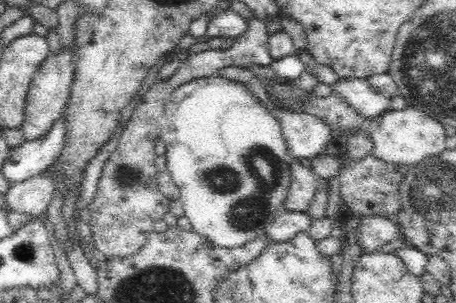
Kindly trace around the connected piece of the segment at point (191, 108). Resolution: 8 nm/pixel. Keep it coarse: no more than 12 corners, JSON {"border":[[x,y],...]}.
{"border":[[218,74],[181,84],[159,138],[191,230],[264,235],[291,161],[278,119]]}

